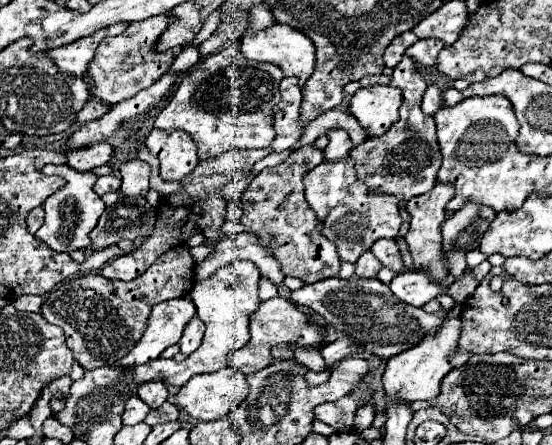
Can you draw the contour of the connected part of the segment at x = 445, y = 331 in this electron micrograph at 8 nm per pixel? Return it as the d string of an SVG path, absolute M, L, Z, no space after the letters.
M457 303L453 309L447 311L447 317L443 319L443 323L439 325L439 329L431 335L425 335L415 347L401 351L399 355L391 357L387 361L385 373L383 373L383 385L385 385L385 393L393 399L401 399L401 401L431 401L439 395L439 385L441 379L453 369L449 363L449 355L457 353L459 347L459 335L461 335L461 303Z

